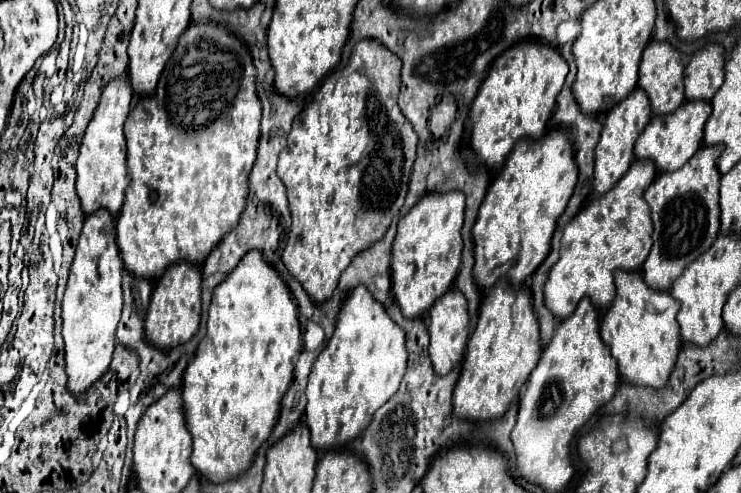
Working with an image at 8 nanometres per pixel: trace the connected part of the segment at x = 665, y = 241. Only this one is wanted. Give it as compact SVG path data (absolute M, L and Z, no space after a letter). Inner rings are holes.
M721 145L713 147L701 147L687 165L683 165L677 171L671 173L659 173L659 177L649 185L645 191L645 201L651 207L651 217L653 217L653 249L643 263L643 279L645 283L655 289L655 291L669 291L673 281L683 273L683 269L693 263L699 255L703 255L719 235L719 169L717 169L717 159L721 155Z

